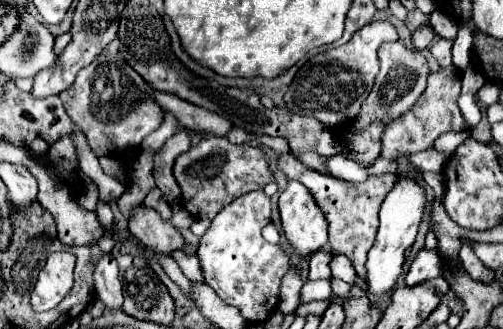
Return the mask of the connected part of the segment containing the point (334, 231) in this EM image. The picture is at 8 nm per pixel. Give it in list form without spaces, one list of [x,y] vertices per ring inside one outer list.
[[[283,153],[277,157],[277,167],[287,179],[295,179],[303,183],[315,197],[317,205],[321,207],[323,215],[329,221],[329,243],[335,249],[335,253],[345,253],[357,271],[361,279],[365,279],[365,261],[367,261],[367,251],[371,249],[375,241],[375,231],[379,227],[379,207],[391,187],[395,187],[395,173],[383,173],[383,175],[369,175],[367,181],[363,183],[349,183],[341,181],[333,175],[327,173],[317,173],[311,171],[309,167],[303,167],[299,159],[291,153]]]

